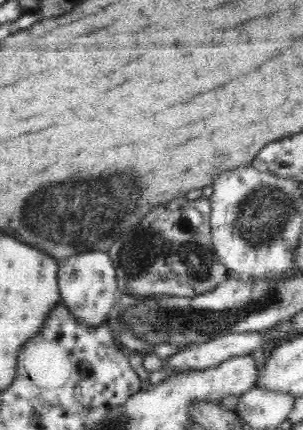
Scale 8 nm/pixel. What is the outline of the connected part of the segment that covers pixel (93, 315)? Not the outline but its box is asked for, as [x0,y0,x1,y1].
[58,251,119,326]

